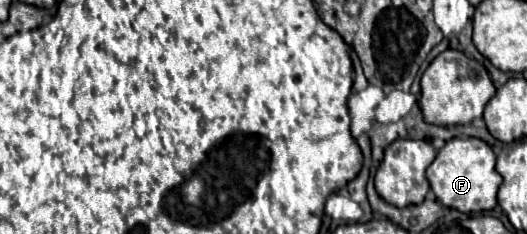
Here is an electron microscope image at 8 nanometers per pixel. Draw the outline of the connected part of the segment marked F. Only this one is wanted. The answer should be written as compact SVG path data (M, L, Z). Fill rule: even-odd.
M452 138L438 150L434 162L426 170L426 178L438 198L448 208L456 208L460 212L484 212L497 205L498 186L502 184L502 176L494 170L496 156L492 148L480 138Z

